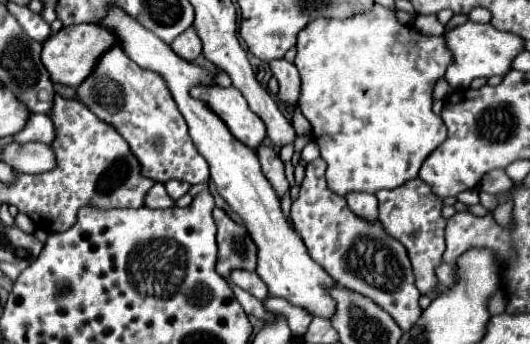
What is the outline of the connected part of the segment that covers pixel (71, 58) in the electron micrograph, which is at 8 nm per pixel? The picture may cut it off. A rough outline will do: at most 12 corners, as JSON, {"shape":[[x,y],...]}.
{"shape":[[70,25],[42,63],[54,83],[78,87],[120,45],[108,27]]}

